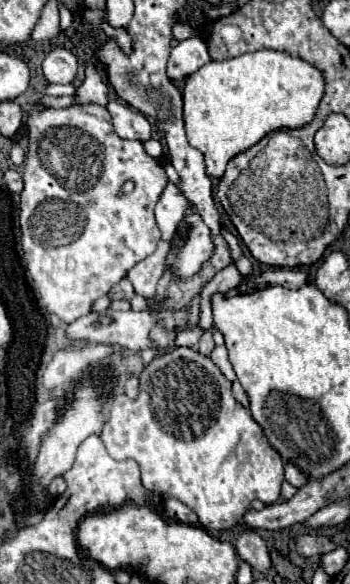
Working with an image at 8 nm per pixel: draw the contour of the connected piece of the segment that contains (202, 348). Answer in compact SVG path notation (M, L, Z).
M205 331L203 337L201 337L201 341L197 343L195 349L197 349L201 355L211 355L213 347L215 347L215 343L213 343L213 335L211 335L211 331Z

